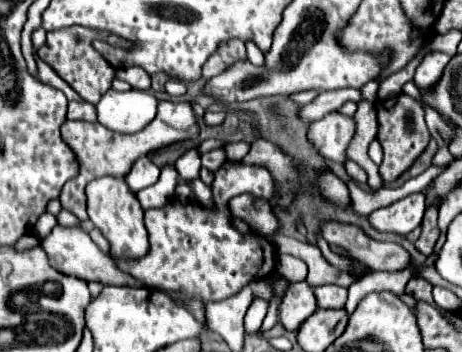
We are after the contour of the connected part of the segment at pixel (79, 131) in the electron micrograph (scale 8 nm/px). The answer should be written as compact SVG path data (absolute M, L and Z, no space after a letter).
M160 102L156 118L136 134L112 132L106 126L102 126L100 122L66 120L62 124L62 140L70 146L70 150L78 158L78 176L64 184L62 194L60 194L62 208L70 210L72 214L76 214L80 220L88 220L84 186L90 180L102 178L106 174L110 174L110 176L126 176L126 172L130 172L130 166L134 164L136 158L140 158L140 156L144 156L144 154L148 154L152 150L164 148L164 146L168 146L172 142L180 142L180 140L188 140L188 138L198 138L198 124L194 120L194 110L192 110L192 106L188 102L184 102L184 104Z

